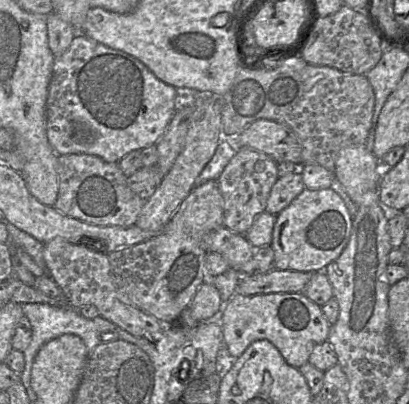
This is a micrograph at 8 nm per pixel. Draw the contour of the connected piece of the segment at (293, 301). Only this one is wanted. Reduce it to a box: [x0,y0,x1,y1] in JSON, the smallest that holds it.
[219,293,331,369]

